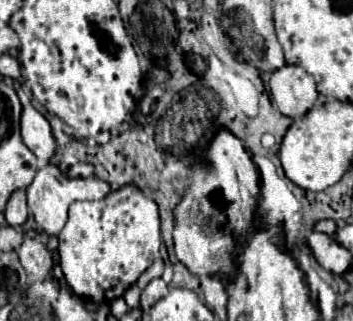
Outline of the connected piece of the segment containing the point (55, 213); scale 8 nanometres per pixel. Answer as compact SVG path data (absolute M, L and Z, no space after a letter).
M47 163L37 171L33 183L27 187L27 203L29 203L29 211L35 217L37 225L47 235L57 235L67 221L67 209L73 201L77 201L77 199L89 199L89 201L103 199L103 197L107 197L107 193L111 193L111 185L107 181L101 181L95 177L67 179L55 165Z

